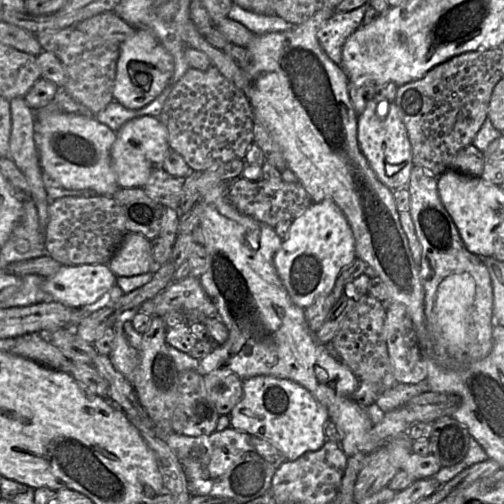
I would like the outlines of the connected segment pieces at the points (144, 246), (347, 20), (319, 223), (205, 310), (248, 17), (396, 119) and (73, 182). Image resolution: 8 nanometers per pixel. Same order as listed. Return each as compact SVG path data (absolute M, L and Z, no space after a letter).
M128 232L119 248L108 262L115 276L131 277L139 274L155 273L160 266L154 263L150 240L139 233Z
M365 3L348 12L337 12L319 29L318 41L327 56L336 64L342 64L342 47L346 39L361 25L365 12L370 7Z
M324 200L313 202L292 220L288 236L275 253L273 262L292 301L305 309L312 305L317 298L329 295L342 270L351 265L355 259L354 236L344 214L331 200Z
M189 275L187 278L172 282L154 299L155 315L164 316L169 312L197 310L207 317L219 318L218 310L207 296L199 278Z
M234 2L227 17L241 23L255 35L282 32L293 26L292 23L285 21L277 15L262 15L247 11Z
M374 97L366 104L365 110L358 115L357 139L359 147L370 168L382 184L393 192L400 189L408 190L410 173L414 166L408 132L396 103L389 103L389 112L385 119L380 119L377 116L375 106L383 99L386 97Z
M66 111L36 119L34 141L43 174L68 190L92 190L112 197L119 189L111 160L116 132L99 122L94 115Z

